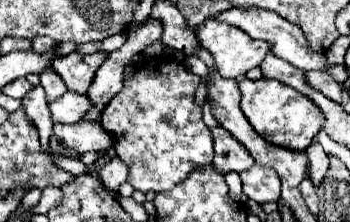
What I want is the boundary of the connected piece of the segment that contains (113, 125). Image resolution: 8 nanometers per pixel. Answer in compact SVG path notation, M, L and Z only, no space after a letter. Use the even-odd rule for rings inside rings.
M155 57L145 59L143 63L135 65L131 77L125 77L123 89L105 105L99 123L109 131L115 133L115 153L121 161L129 167L129 183L147 193L147 191L169 191L179 181L183 181L193 169L201 169L203 165L211 163L213 153L213 137L209 127L203 123L201 107L195 103L195 91L199 85L199 77L191 73L185 63L179 63L171 57Z

